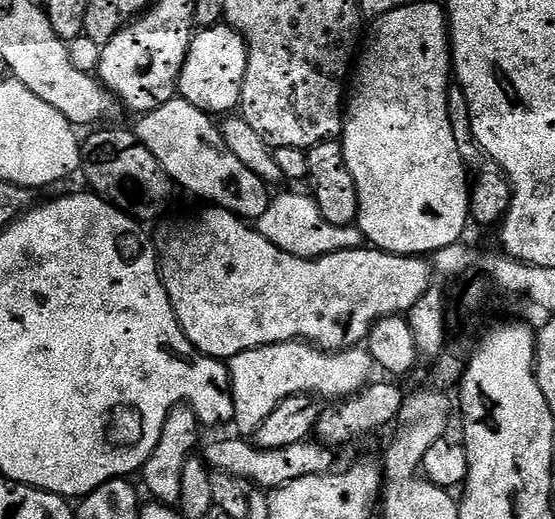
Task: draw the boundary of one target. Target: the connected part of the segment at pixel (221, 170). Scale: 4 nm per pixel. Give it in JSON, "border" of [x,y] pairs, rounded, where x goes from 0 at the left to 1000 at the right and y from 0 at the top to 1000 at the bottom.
{"border":[[[324,189],[303,193],[277,216],[263,216],[243,245],[247,272],[286,308],[321,364],[357,378],[377,397],[407,401],[443,428],[459,428],[481,412],[486,356],[467,345],[402,274],[393,233],[378,218],[344,204]]]}

